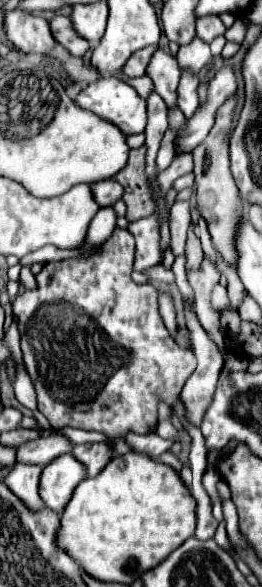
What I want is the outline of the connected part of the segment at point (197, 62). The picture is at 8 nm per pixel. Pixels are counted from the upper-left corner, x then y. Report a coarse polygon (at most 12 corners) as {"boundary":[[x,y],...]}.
{"boundary":[[201,38],[181,46],[181,70],[199,74],[211,60],[209,44]]}

